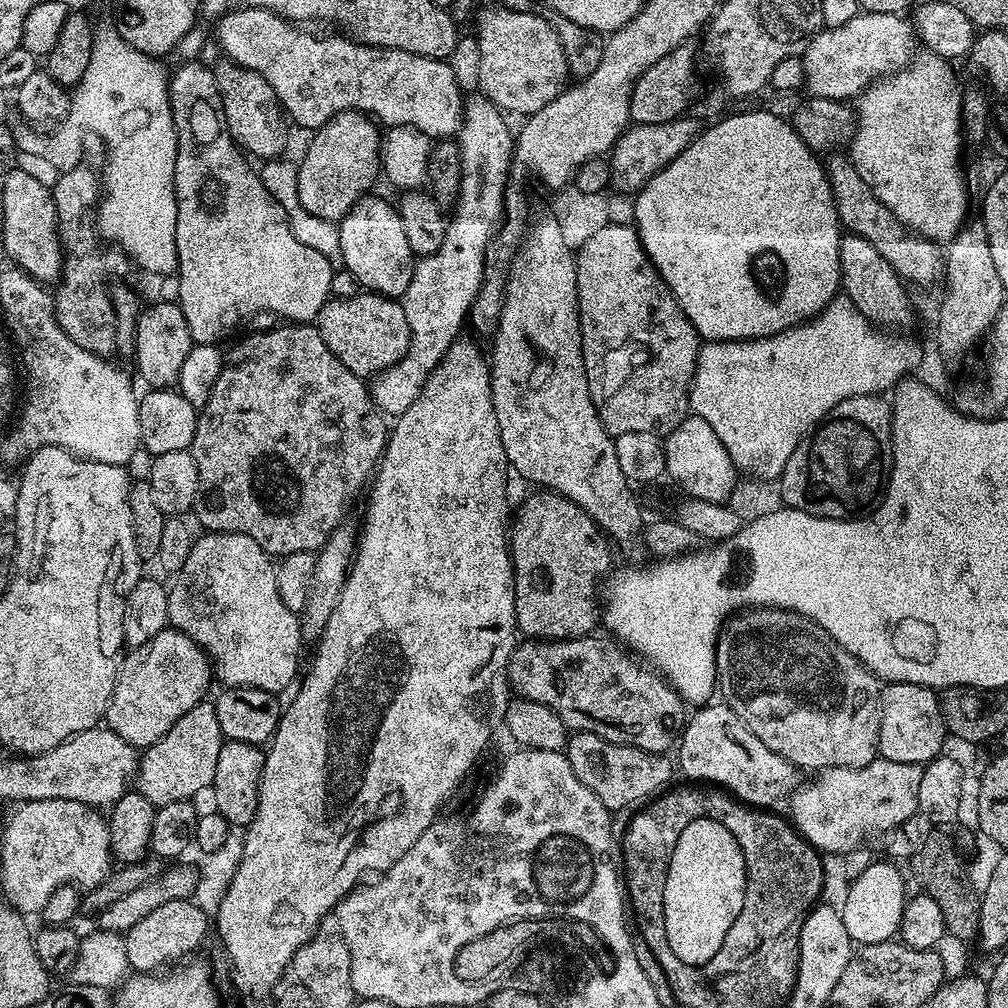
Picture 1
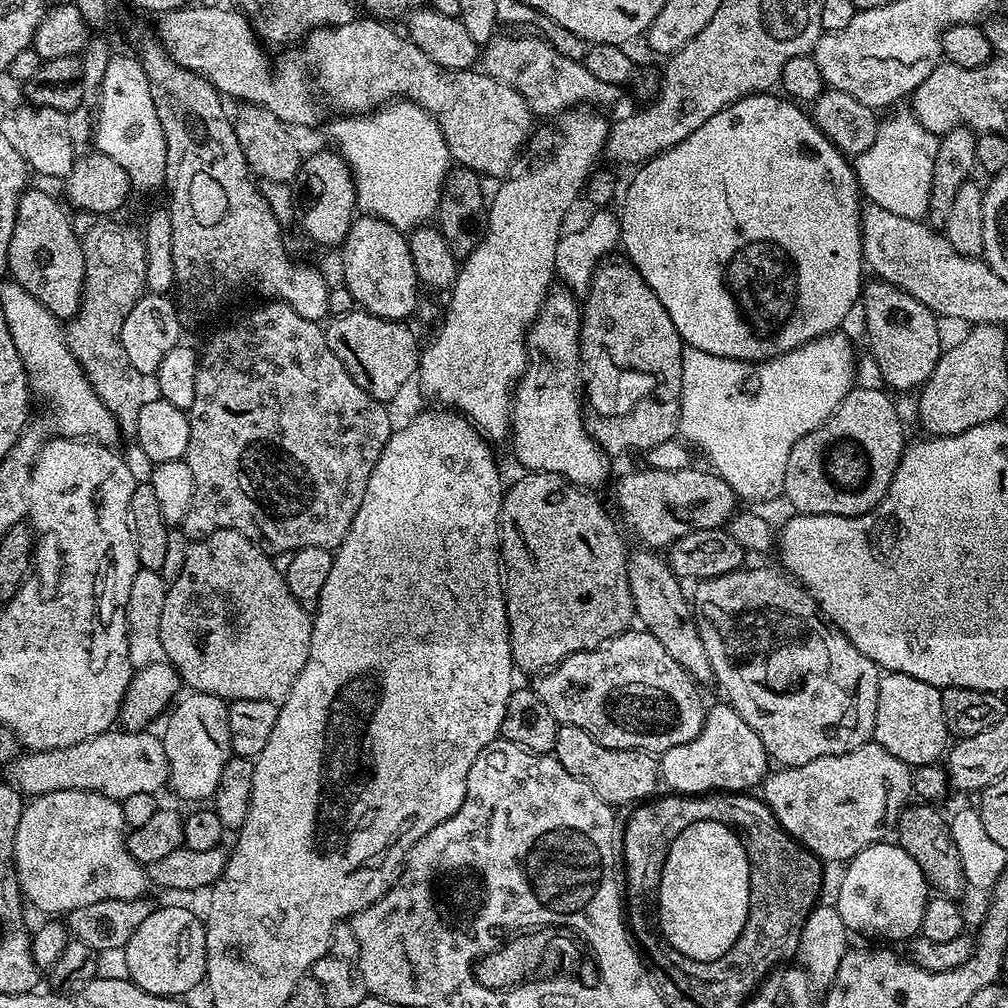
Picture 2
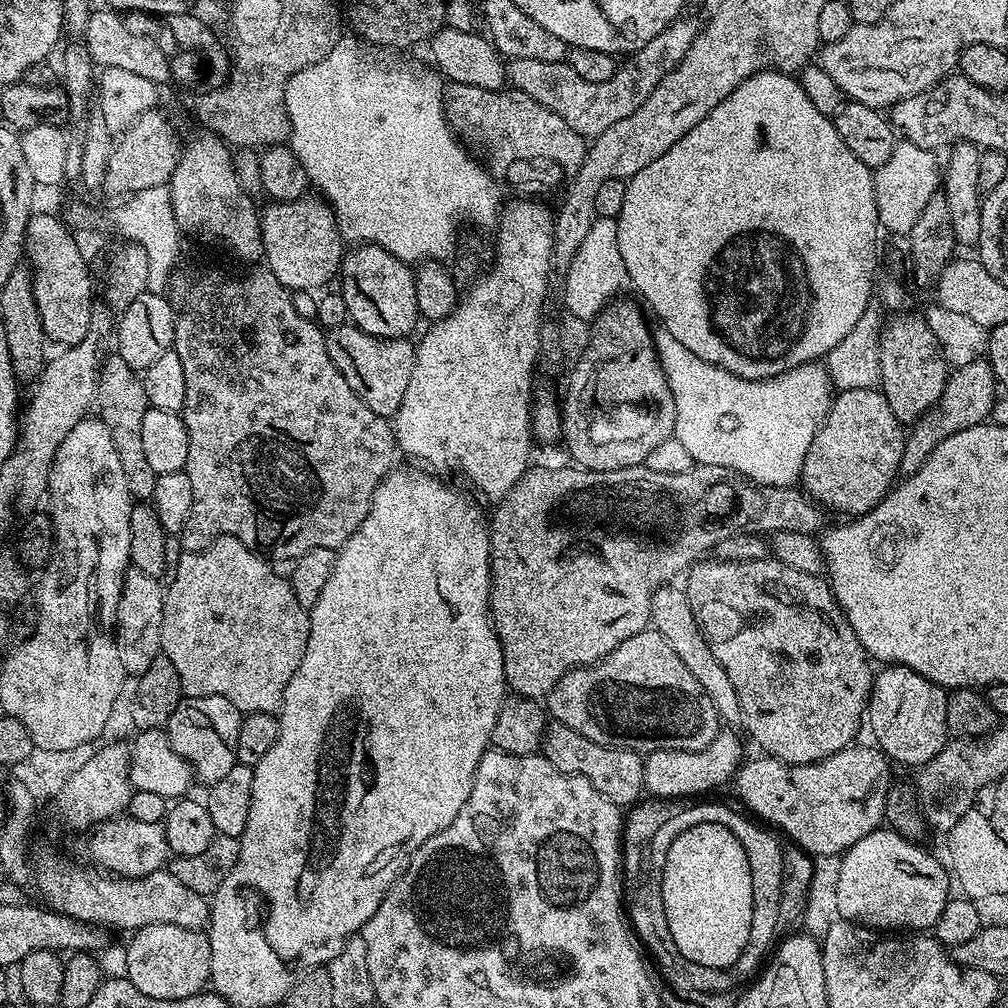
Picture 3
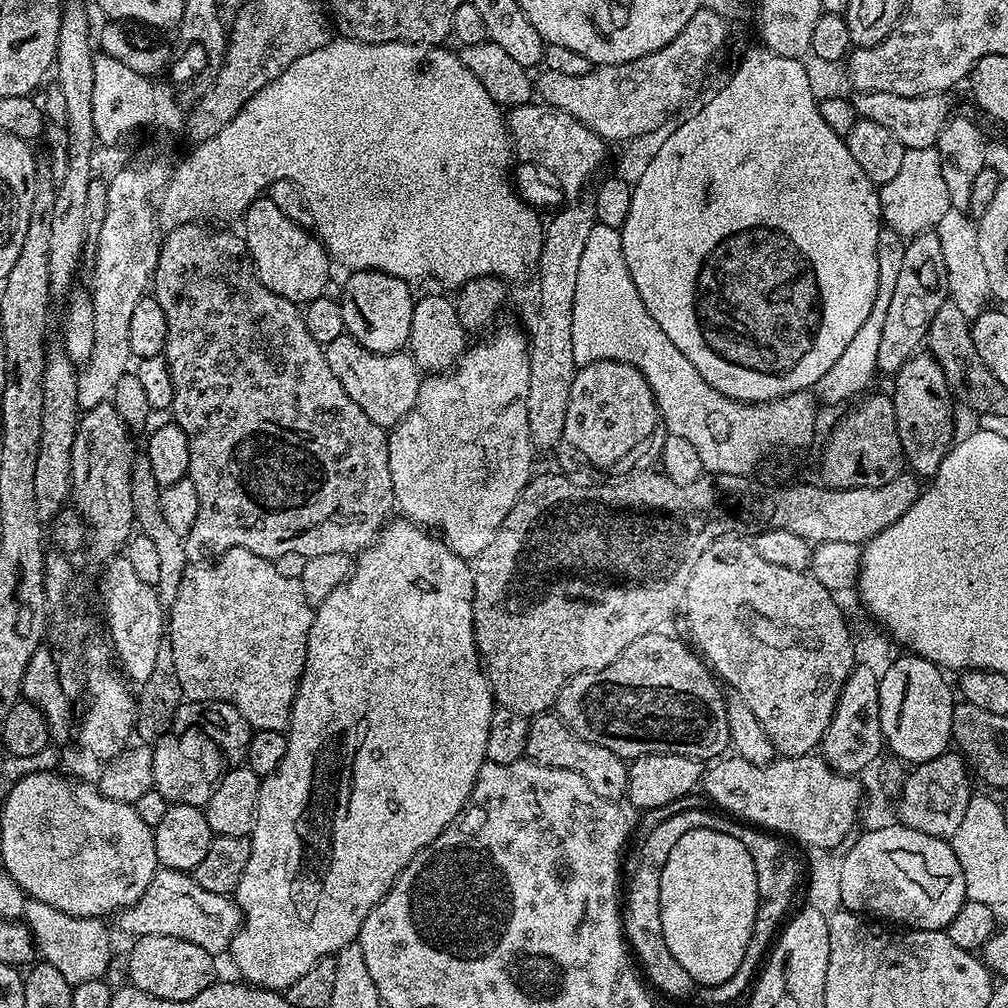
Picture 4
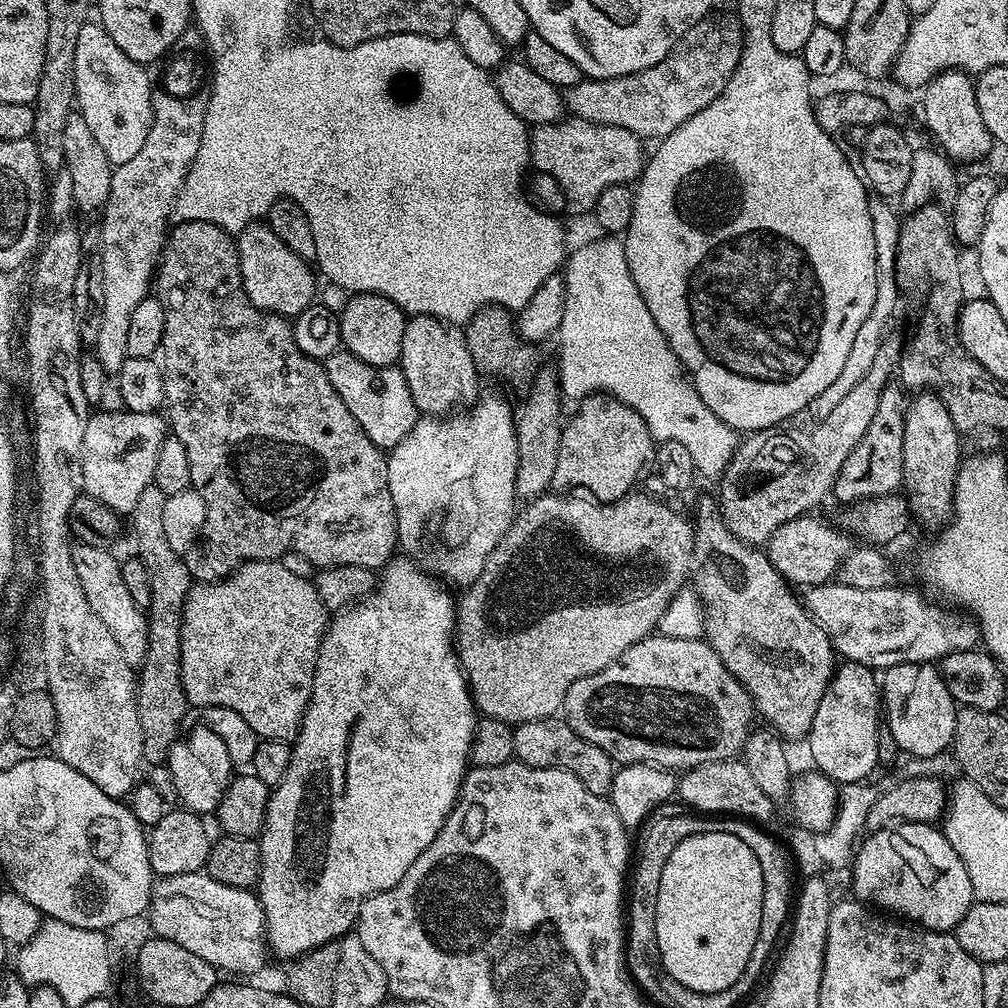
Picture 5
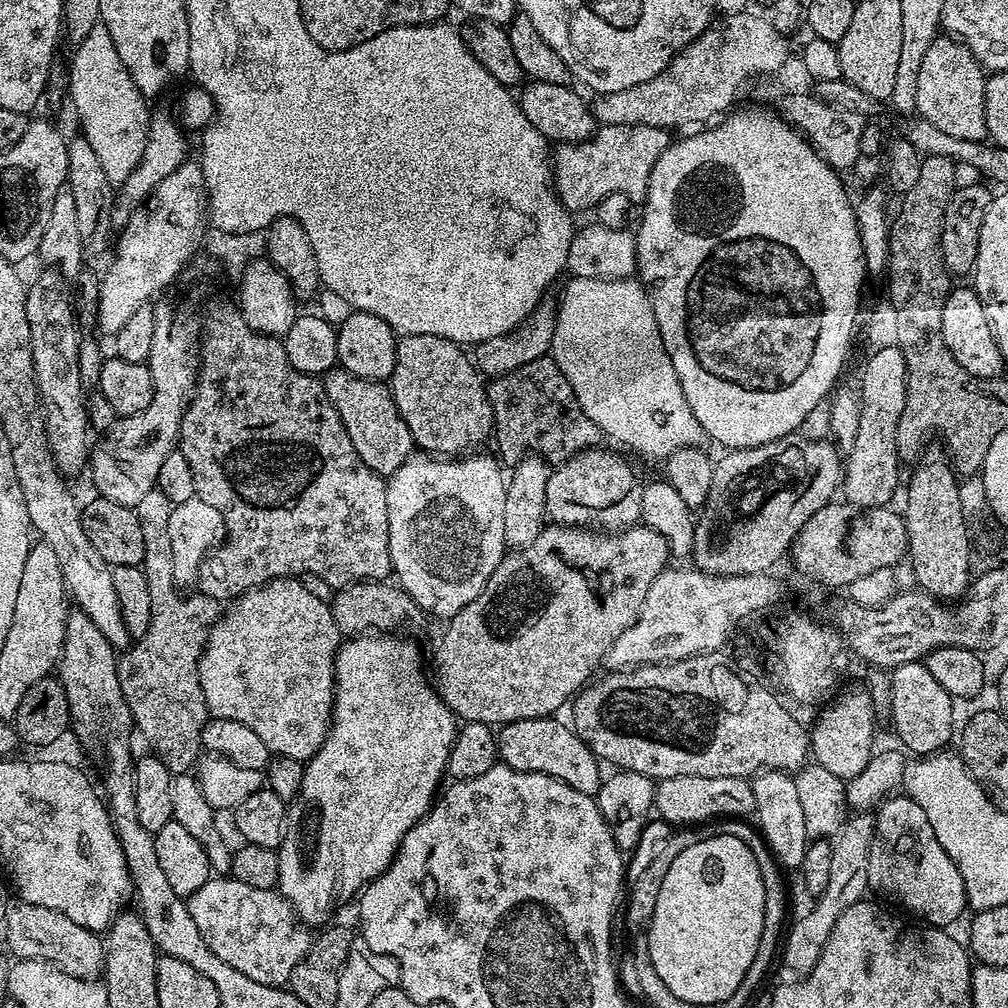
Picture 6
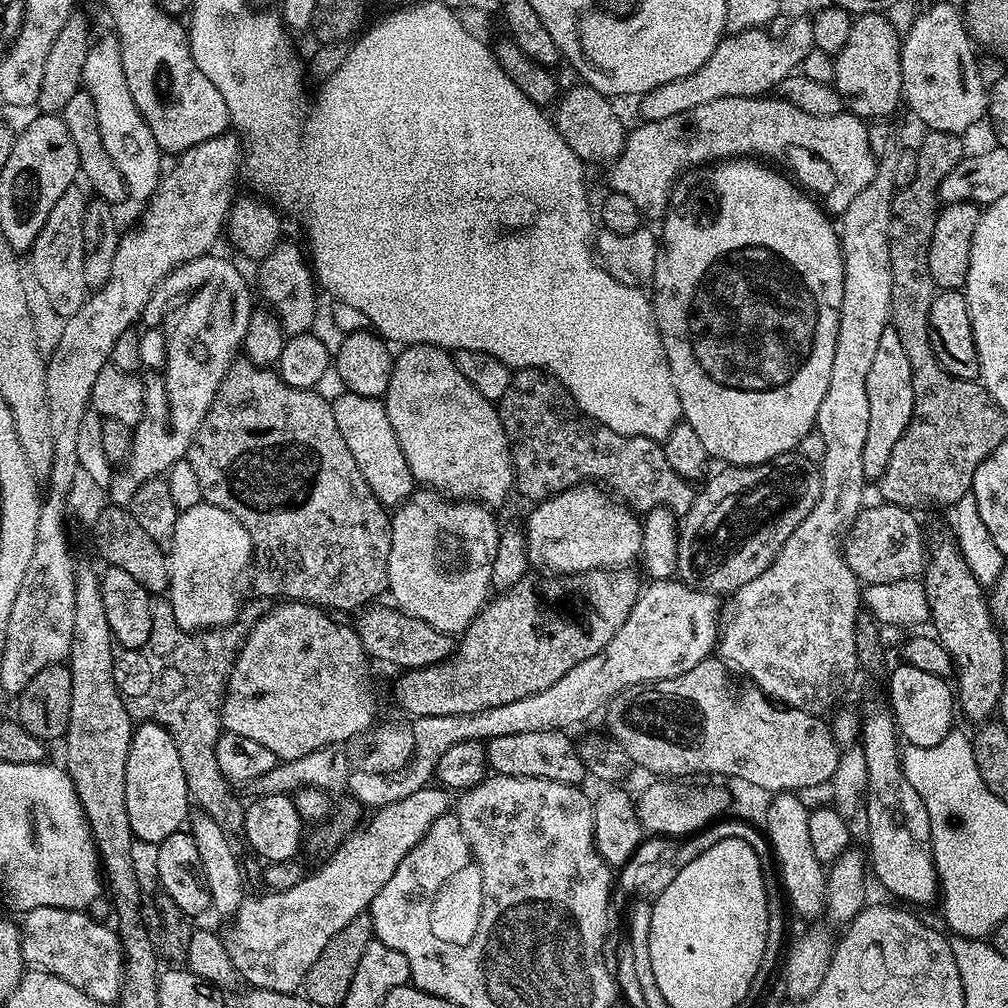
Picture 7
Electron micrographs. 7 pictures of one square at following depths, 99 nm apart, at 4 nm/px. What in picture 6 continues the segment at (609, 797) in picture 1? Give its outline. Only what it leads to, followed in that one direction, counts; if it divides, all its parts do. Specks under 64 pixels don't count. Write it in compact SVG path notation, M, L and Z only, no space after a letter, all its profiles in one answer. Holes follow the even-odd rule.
M543 716L542 718L522 718L518 722L503 725L496 732L496 745L500 751L499 763L507 768L523 772L537 772L558 778L566 782L566 786L574 786L574 790L582 790L582 794L595 797L600 790L601 761L592 752L592 747L560 718Z

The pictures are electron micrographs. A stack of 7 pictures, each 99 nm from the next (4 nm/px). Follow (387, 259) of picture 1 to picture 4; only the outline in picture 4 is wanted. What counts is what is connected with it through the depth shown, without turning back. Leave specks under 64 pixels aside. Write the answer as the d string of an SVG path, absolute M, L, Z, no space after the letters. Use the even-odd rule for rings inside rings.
M352 272L349 280L343 281L343 292L339 298L342 310L342 322L345 333L353 336L359 344L366 346L371 352L399 352L405 347L410 338L410 318L414 295L410 289L409 281L401 276L386 274L385 272Z

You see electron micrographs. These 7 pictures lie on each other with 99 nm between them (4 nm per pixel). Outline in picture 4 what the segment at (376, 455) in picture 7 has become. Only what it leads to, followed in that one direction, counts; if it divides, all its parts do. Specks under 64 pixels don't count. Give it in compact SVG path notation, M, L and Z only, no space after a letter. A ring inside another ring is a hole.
M345 334L326 345L324 353L326 362L330 362L330 370L334 370L334 378L338 378L338 382L342 382L342 390L362 406L370 422L378 422L378 426L391 430L414 406L422 373L416 359L407 351L371 352L353 336Z

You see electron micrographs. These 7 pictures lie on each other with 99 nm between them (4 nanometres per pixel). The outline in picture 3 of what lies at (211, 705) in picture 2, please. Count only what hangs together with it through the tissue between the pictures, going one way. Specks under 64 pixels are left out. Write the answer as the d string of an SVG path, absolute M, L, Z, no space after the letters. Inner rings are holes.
M190 696L181 699L179 706L170 714L166 731L170 746L191 766L195 779L211 786L225 776L238 761L238 730L242 714L221 696Z

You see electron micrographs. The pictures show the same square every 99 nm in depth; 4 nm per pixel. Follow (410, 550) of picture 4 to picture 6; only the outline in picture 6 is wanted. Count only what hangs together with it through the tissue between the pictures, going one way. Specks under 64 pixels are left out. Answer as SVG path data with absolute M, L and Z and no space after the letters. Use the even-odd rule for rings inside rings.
M365 634L362 636L353 636L351 638L345 639L340 645L340 649L336 651L336 691L332 698L332 725L328 727L328 732L324 735L324 741L320 743L320 749L310 757L304 765L304 773L302 774L302 786L298 790L298 794L294 799L287 805L286 808L286 819L284 822L284 837L280 843L280 847L276 853L278 858L278 878L276 883L278 885L278 891L283 896L285 902L291 906L293 911L296 913L297 917L305 925L313 926L312 924L323 925L325 922L323 920L328 920L332 916L332 911L335 910L339 904L344 904L348 899L355 897L357 893L368 887L373 880L377 880L382 873L392 864L392 859L396 857L396 853L400 850L400 844L404 841L404 836L410 829L416 824L420 823L429 812L432 811L432 806L434 801L438 796L438 789L441 787L440 779L445 779L446 773L448 771L448 759L450 758L450 750L452 749L452 743L456 737L458 731L458 717L454 715L452 711L446 706L446 702L441 698L440 693L436 691L433 681L428 680L424 677L424 660L420 657L420 648L412 640L403 640L403 635L400 634Z

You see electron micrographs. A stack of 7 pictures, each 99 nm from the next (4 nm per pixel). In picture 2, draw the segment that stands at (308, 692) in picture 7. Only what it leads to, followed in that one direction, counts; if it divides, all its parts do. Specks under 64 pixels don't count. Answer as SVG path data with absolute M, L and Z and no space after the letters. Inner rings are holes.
M223 528L189 544L184 565L176 581L168 584L166 603L162 605L161 653L192 692L214 694L225 702L253 700L278 706L290 694L302 666L306 666L312 616L290 594L284 572L276 569L273 557L242 533Z

